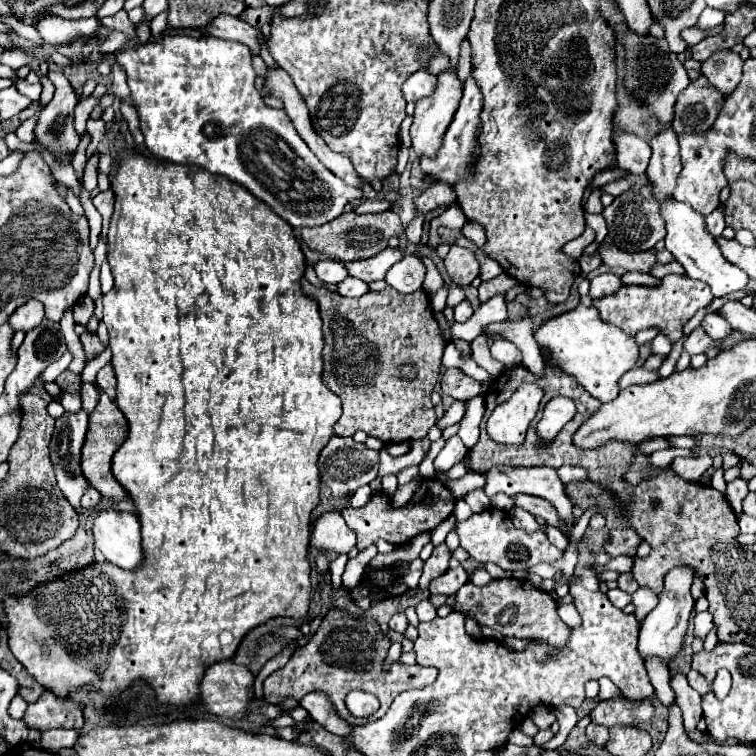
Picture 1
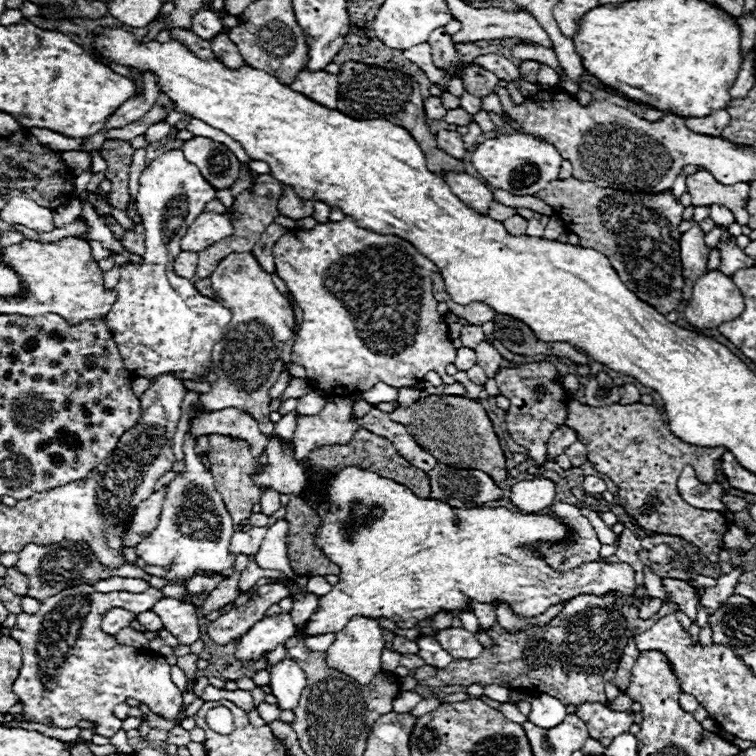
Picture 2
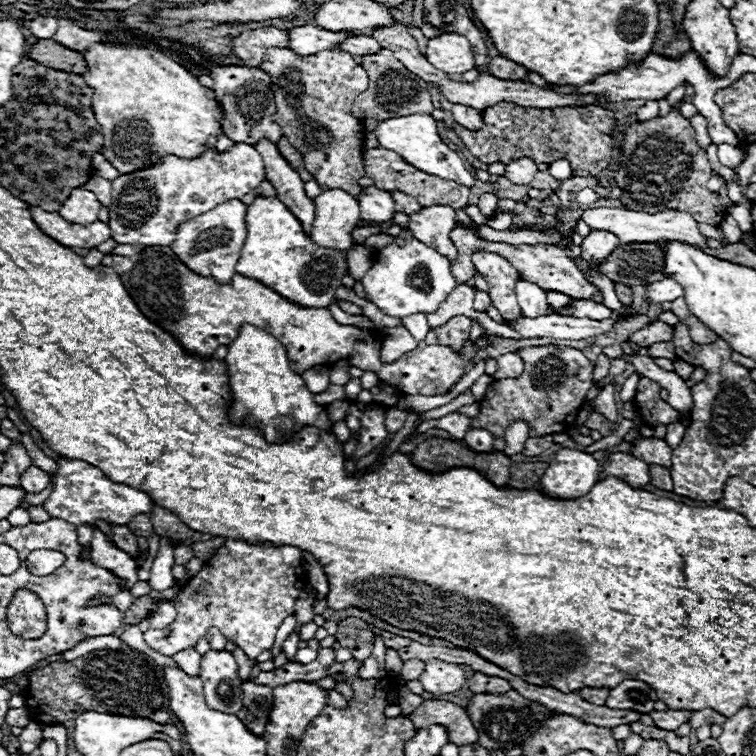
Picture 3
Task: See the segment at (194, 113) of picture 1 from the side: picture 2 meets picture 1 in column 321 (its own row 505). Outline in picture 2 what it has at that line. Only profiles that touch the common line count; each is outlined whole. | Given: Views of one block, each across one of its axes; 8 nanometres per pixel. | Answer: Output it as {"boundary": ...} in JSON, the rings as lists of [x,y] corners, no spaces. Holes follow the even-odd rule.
{"boundary":[[[196,456],[186,462],[186,468],[180,470],[180,474],[182,476],[166,484],[166,498],[162,504],[158,528],[152,530],[138,546],[134,546],[134,550],[146,564],[168,568],[164,578],[170,580],[172,586],[186,588],[188,580],[196,572],[224,572],[234,566],[234,556],[228,554],[230,538],[234,534],[234,522],[216,486],[214,494],[206,492],[212,490],[214,474],[206,470],[206,466]],[[210,496],[220,496],[220,500]]]}

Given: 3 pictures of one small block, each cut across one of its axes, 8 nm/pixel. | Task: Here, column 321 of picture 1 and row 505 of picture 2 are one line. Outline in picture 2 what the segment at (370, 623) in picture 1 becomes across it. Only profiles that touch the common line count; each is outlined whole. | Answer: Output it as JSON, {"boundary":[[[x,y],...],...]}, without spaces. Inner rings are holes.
{"boundary":[[[568,400],[566,426],[570,426],[576,432],[576,438],[586,446],[592,468],[616,482],[620,488],[620,502],[640,526],[658,534],[682,536],[692,542],[706,560],[718,562],[718,554],[724,548],[722,536],[728,528],[726,518],[720,512],[700,510],[684,502],[678,494],[676,482],[684,466],[692,466],[700,482],[714,482],[714,464],[726,452],[724,446],[702,448],[678,440],[662,420],[658,408],[642,402],[592,408],[578,400]]]}

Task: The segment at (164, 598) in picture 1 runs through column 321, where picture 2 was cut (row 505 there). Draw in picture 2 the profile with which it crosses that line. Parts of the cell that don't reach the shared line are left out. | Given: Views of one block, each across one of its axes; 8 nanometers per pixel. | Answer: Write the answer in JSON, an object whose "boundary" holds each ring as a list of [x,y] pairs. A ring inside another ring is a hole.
{"boundary":[[[356,466],[342,468],[338,476],[324,480],[318,496],[320,504],[316,514],[322,518],[322,524],[316,534],[316,544],[320,544],[324,556],[330,556],[330,560],[338,564],[340,576],[338,584],[334,584],[332,590],[320,598],[320,608],[312,614],[308,628],[304,630],[306,636],[338,632],[354,616],[384,616],[396,622],[400,628],[414,628],[438,612],[472,612],[472,606],[468,604],[470,600],[478,600],[482,604],[494,604],[496,600],[506,602],[512,612],[528,618],[536,618],[550,606],[560,602],[566,604],[580,594],[606,596],[608,592],[616,592],[632,598],[632,604],[642,606],[644,594],[640,594],[636,588],[636,572],[626,562],[616,564],[594,560],[560,574],[552,570],[544,558],[532,552],[532,546],[538,542],[558,544],[570,538],[568,526],[550,514],[516,514],[502,506],[472,506],[464,510],[452,508],[450,504],[436,498],[422,500],[410,488]],[[376,506],[382,508],[384,514],[372,518],[372,508]]]}

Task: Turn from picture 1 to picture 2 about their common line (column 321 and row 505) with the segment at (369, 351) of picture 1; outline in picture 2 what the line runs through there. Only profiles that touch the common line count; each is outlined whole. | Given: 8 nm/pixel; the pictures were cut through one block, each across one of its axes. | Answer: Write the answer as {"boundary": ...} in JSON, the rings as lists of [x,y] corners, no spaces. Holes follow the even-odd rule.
{"boundary":[[[294,494],[290,496],[284,516],[284,520],[288,520],[286,548],[290,566],[300,576],[340,574],[340,568],[314,546],[314,534],[320,526],[320,518],[316,516],[314,506],[316,506],[314,496],[304,496],[304,498]]]}

